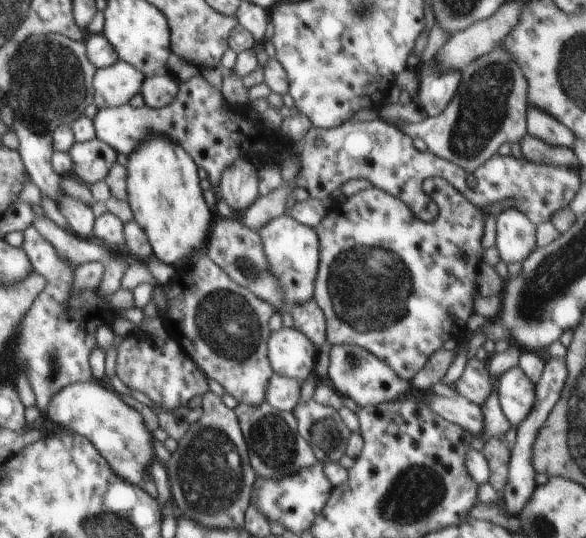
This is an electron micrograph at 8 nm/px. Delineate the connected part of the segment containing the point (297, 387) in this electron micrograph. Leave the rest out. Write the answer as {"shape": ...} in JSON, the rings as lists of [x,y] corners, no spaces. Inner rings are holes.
{"shape":[[[275,373],[268,382],[266,400],[273,408],[292,412],[300,402],[303,382]]]}

